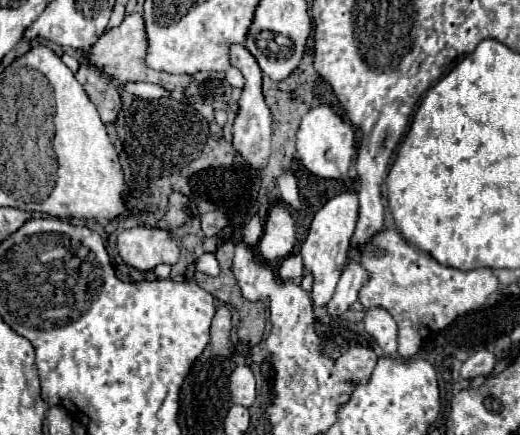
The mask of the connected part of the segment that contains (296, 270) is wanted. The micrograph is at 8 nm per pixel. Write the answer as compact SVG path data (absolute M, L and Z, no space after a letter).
M289 256L283 260L281 268L279 268L279 276L283 280L299 280L303 276L303 258L301 256Z

